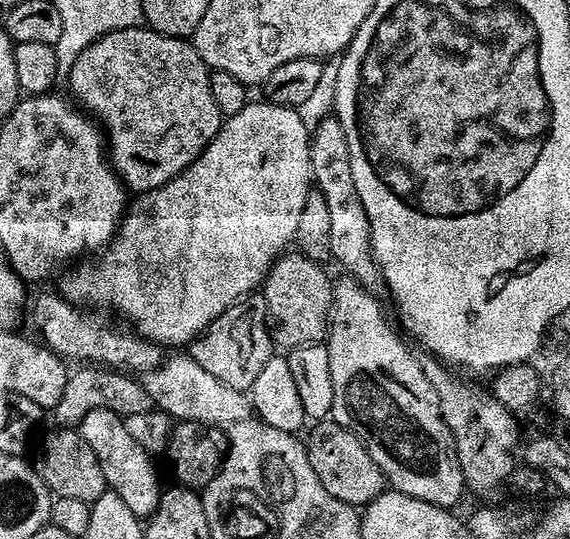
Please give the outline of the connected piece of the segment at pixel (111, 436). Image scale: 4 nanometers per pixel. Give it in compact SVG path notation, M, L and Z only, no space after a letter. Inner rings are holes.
M97 409L90 411L76 428L84 443L92 447L92 455L96 455L100 471L104 471L107 490L120 495L120 499L124 499L124 504L138 518L150 518L162 497L163 486L158 485L158 473L150 462L153 461L151 454L146 453L144 447L140 447L136 439L132 439L132 435L128 435L124 418L111 409Z

